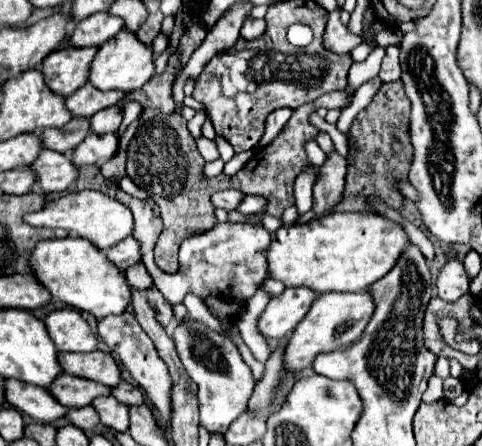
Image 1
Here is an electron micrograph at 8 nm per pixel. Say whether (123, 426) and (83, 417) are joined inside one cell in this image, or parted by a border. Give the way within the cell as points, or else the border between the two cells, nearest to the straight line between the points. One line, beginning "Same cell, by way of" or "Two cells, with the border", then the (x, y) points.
Two cells, with the border (92, 405), (93, 408), (95, 408), (95, 410), (97, 410), (98, 412), (101, 424), (104, 424), (106, 427), (109, 427), (111, 432)

